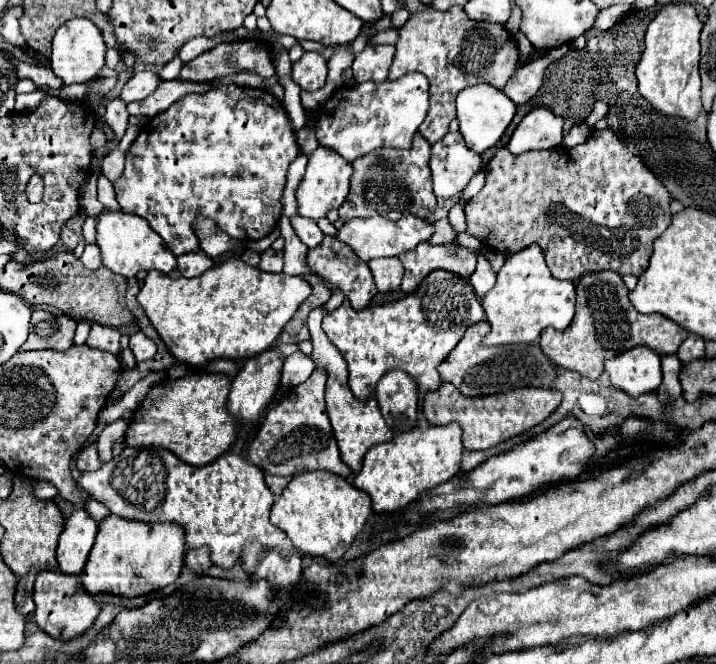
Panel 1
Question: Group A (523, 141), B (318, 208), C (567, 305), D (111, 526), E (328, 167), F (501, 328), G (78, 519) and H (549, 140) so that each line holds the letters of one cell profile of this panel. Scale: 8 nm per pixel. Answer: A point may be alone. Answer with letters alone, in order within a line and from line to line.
A H
B E
C F
D
G

